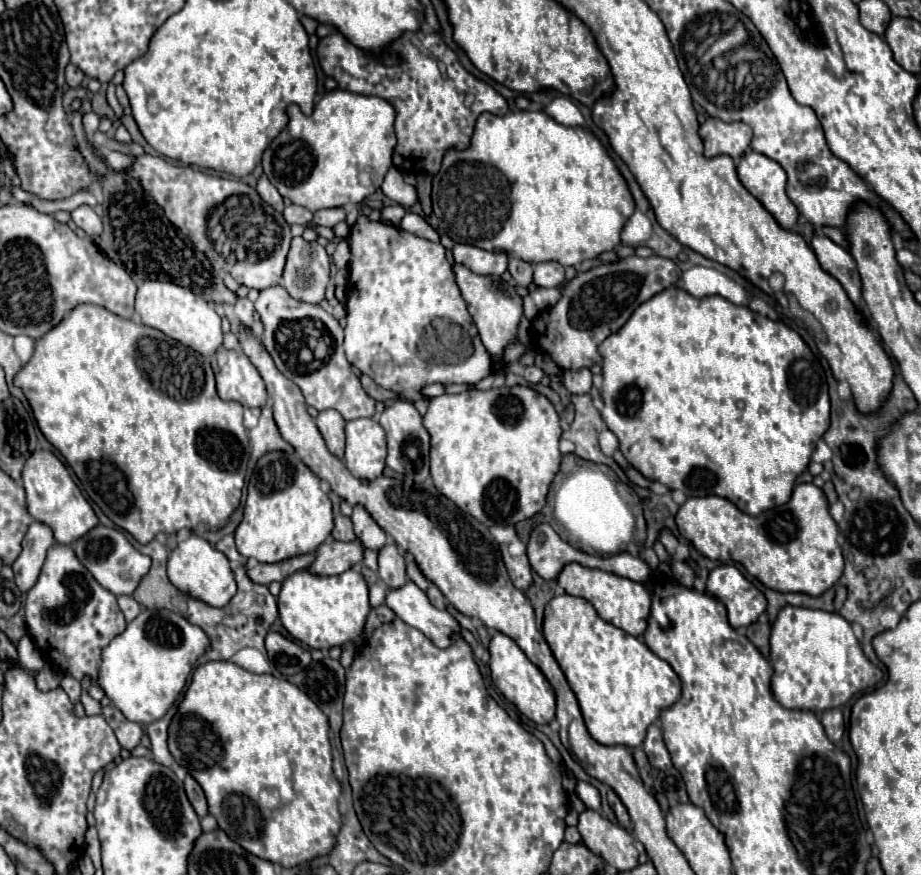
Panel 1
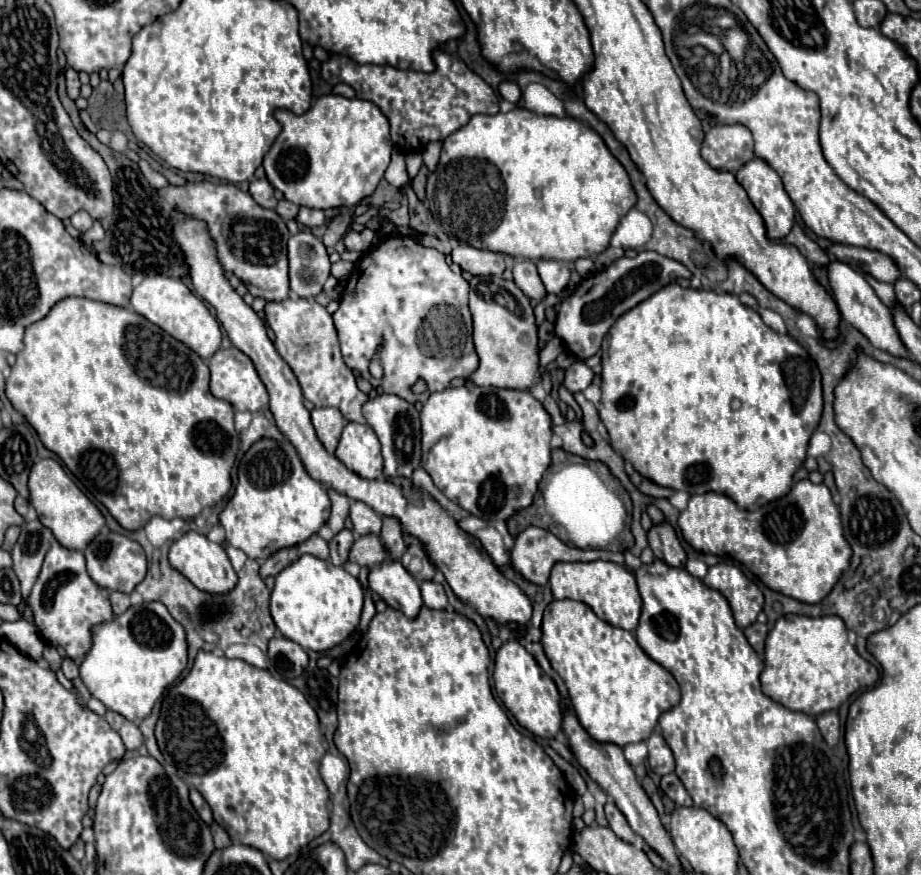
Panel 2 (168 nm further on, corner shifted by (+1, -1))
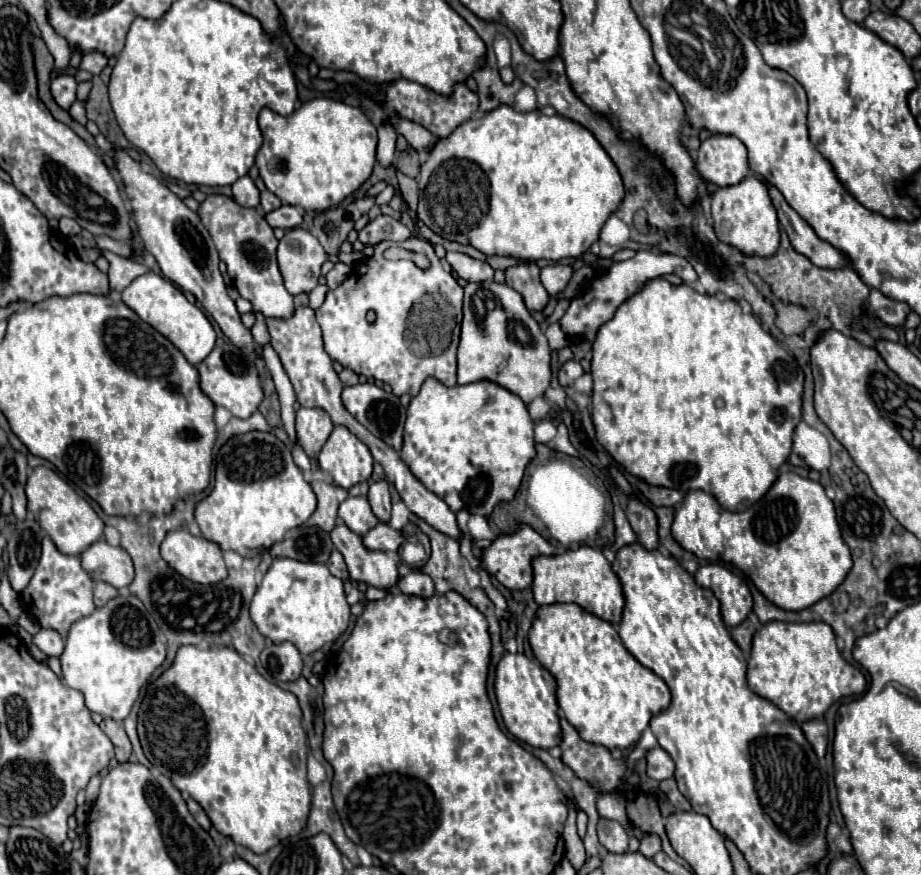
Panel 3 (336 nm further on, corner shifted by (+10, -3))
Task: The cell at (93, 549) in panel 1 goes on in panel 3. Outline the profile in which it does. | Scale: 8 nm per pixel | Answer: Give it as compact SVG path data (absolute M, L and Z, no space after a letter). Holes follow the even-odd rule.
M98 540L86 552L80 554L82 568L92 580L102 580L114 588L124 588L134 580L134 566L120 546L110 546L106 540Z

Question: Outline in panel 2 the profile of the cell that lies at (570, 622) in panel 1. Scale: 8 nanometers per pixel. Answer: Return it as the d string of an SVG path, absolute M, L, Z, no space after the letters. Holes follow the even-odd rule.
M553 600L543 612L543 652L551 662L551 668L563 678L571 706L581 722L581 726L589 732L589 736L597 742L611 742L617 746L643 742L653 732L659 716L673 708L679 702L679 684L661 664L651 660L635 636L627 630L609 626L601 618L593 614L593 610L577 600Z

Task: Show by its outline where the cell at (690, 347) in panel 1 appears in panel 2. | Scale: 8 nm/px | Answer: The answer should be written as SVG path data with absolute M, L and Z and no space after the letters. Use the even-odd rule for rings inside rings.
M669 284L661 288L657 294L649 296L645 302L637 304L629 314L623 314L615 324L613 330L605 336L603 342L603 382L601 382L601 404L599 416L609 432L609 442L613 450L617 450L633 468L649 478L651 482L683 490L687 494L705 494L717 492L729 496L741 510L753 512L777 498L789 494L793 484L793 474L803 466L809 440L819 426L823 412L823 394L821 394L821 374L817 364L811 360L807 350L789 334L779 334L773 328L765 326L761 316L739 302L735 294L715 292L715 290L693 290L681 288L679 284Z

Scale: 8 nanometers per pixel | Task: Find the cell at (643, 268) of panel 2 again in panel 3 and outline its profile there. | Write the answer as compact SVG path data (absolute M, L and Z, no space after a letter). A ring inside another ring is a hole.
M636 252L636 256L630 258L630 260L614 262L606 274L594 278L594 288L590 292L586 292L584 296L578 296L578 298L572 300L570 308L566 310L564 318L560 320L562 330L568 336L584 336L586 340L592 342L596 338L598 328L614 316L616 308L624 300L628 300L628 296L634 296L648 280L660 278L660 276L666 276L666 274L676 274L676 276L680 276L688 284L698 280L698 274L692 268L692 264L688 264L688 260L684 260L682 256L676 256L676 254L666 254L666 252Z

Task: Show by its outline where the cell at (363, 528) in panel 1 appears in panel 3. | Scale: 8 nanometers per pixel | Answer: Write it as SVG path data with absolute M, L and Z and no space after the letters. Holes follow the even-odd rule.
M354 496L354 498L346 498L340 504L340 512L338 512L340 520L356 534L364 536L368 530L372 530L378 524L378 518L374 516L374 512L370 510L368 498L366 496Z

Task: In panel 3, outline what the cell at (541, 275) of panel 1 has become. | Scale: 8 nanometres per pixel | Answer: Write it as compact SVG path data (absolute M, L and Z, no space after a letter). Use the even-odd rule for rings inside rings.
M556 264L556 266L546 266L546 268L542 268L542 274L540 274L540 278L542 278L542 284L544 284L544 288L548 290L548 294L550 296L556 296L556 294L560 294L564 288L566 288L566 284L570 282L570 278L572 278L572 266L562 266L562 264Z

